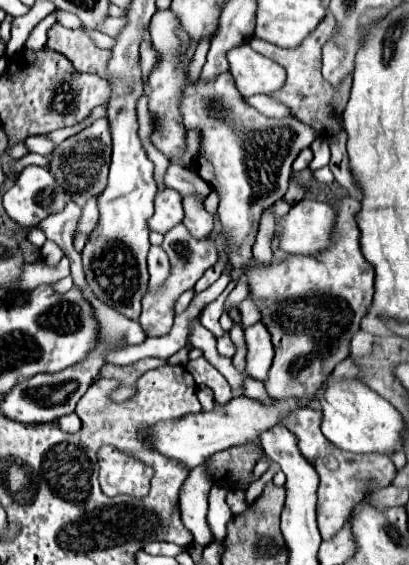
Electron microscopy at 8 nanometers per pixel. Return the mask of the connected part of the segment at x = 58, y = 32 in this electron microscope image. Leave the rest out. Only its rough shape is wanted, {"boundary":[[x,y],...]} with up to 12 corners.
{"boundary":[[55,24],[47,46],[79,72],[107,78],[109,50],[99,50],[81,30]]}

